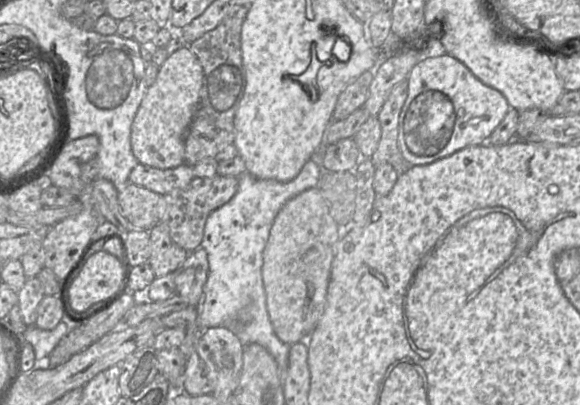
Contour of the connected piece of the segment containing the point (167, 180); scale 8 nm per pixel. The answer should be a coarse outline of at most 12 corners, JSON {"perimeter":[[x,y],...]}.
{"perimeter":[[138,163],[129,183],[160,195],[185,188],[194,178],[183,163],[160,169]]}

